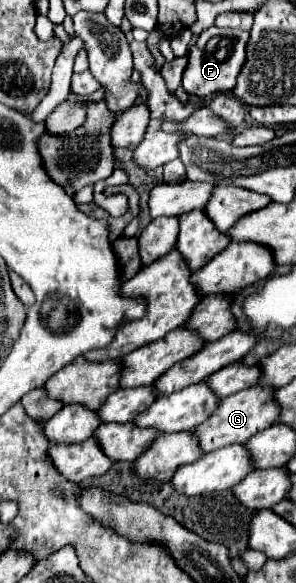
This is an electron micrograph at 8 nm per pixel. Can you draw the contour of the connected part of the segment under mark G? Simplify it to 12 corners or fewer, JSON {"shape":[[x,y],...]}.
{"shape":[[273,388],[221,398],[193,430],[199,448],[245,444],[275,424]]}

